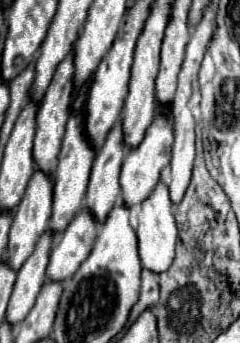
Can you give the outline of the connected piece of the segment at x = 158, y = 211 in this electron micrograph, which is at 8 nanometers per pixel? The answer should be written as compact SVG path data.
M158 182L154 192L142 202L140 226L138 226L136 234L138 234L138 254L142 260L142 266L152 272L158 272L158 274L168 270L174 260L174 246L176 246L176 238L178 238L178 228L176 228L174 204L170 200L168 186L164 182Z

